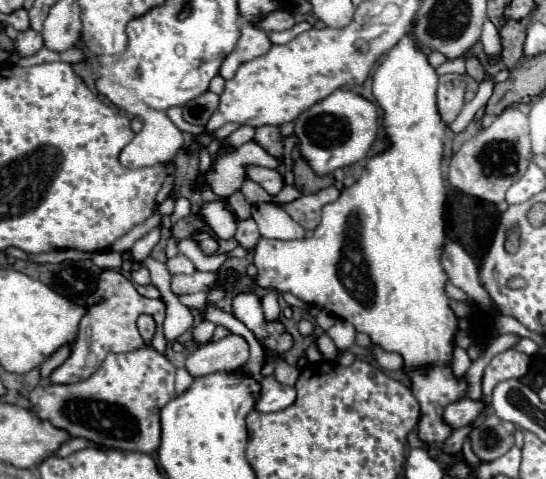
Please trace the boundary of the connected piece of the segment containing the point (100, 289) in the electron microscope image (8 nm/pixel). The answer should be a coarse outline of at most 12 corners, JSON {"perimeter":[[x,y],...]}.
{"perimeter":[[104,270],[86,302],[56,384],[92,376],[110,352],[144,348],[136,320],[150,314],[152,348],[166,350],[164,302]]}

